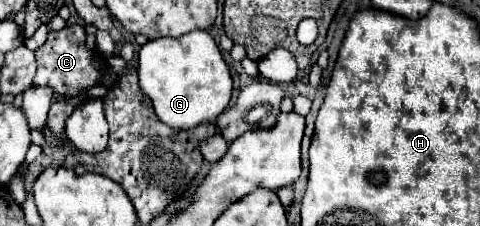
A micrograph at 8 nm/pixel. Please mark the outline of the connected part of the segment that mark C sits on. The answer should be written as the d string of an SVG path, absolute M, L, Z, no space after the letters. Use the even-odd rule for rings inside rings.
M71 25L61 31L49 33L47 41L35 51L35 57L37 57L37 75L35 75L33 83L35 85L51 85L57 91L57 95L53 97L51 109L49 109L47 125L57 135L65 137L65 133L63 133L65 119L71 115L71 111L77 105L83 103L81 99L77 99L77 93L99 83L99 79L105 71L105 61L99 61L97 55L85 47L85 27L81 27L81 25Z

